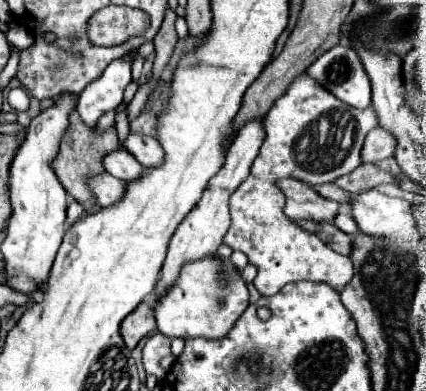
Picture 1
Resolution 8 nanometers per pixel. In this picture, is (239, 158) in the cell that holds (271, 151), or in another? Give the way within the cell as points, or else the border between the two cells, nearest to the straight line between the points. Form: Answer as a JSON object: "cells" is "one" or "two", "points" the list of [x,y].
{"cells":"two","points":[[225,237],[231,225],[230,197],[248,178],[252,165],[259,155],[262,143],[266,138],[263,118]]}

